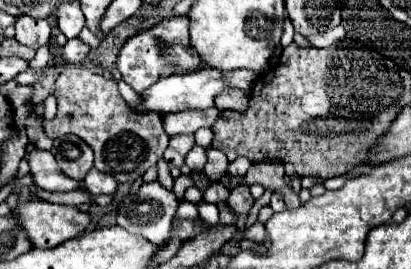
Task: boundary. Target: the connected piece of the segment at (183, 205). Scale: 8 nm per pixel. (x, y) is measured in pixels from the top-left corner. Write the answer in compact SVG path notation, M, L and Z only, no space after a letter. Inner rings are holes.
M181 201L179 203L179 209L175 213L175 219L197 219L199 213L197 213L197 207L189 201Z

